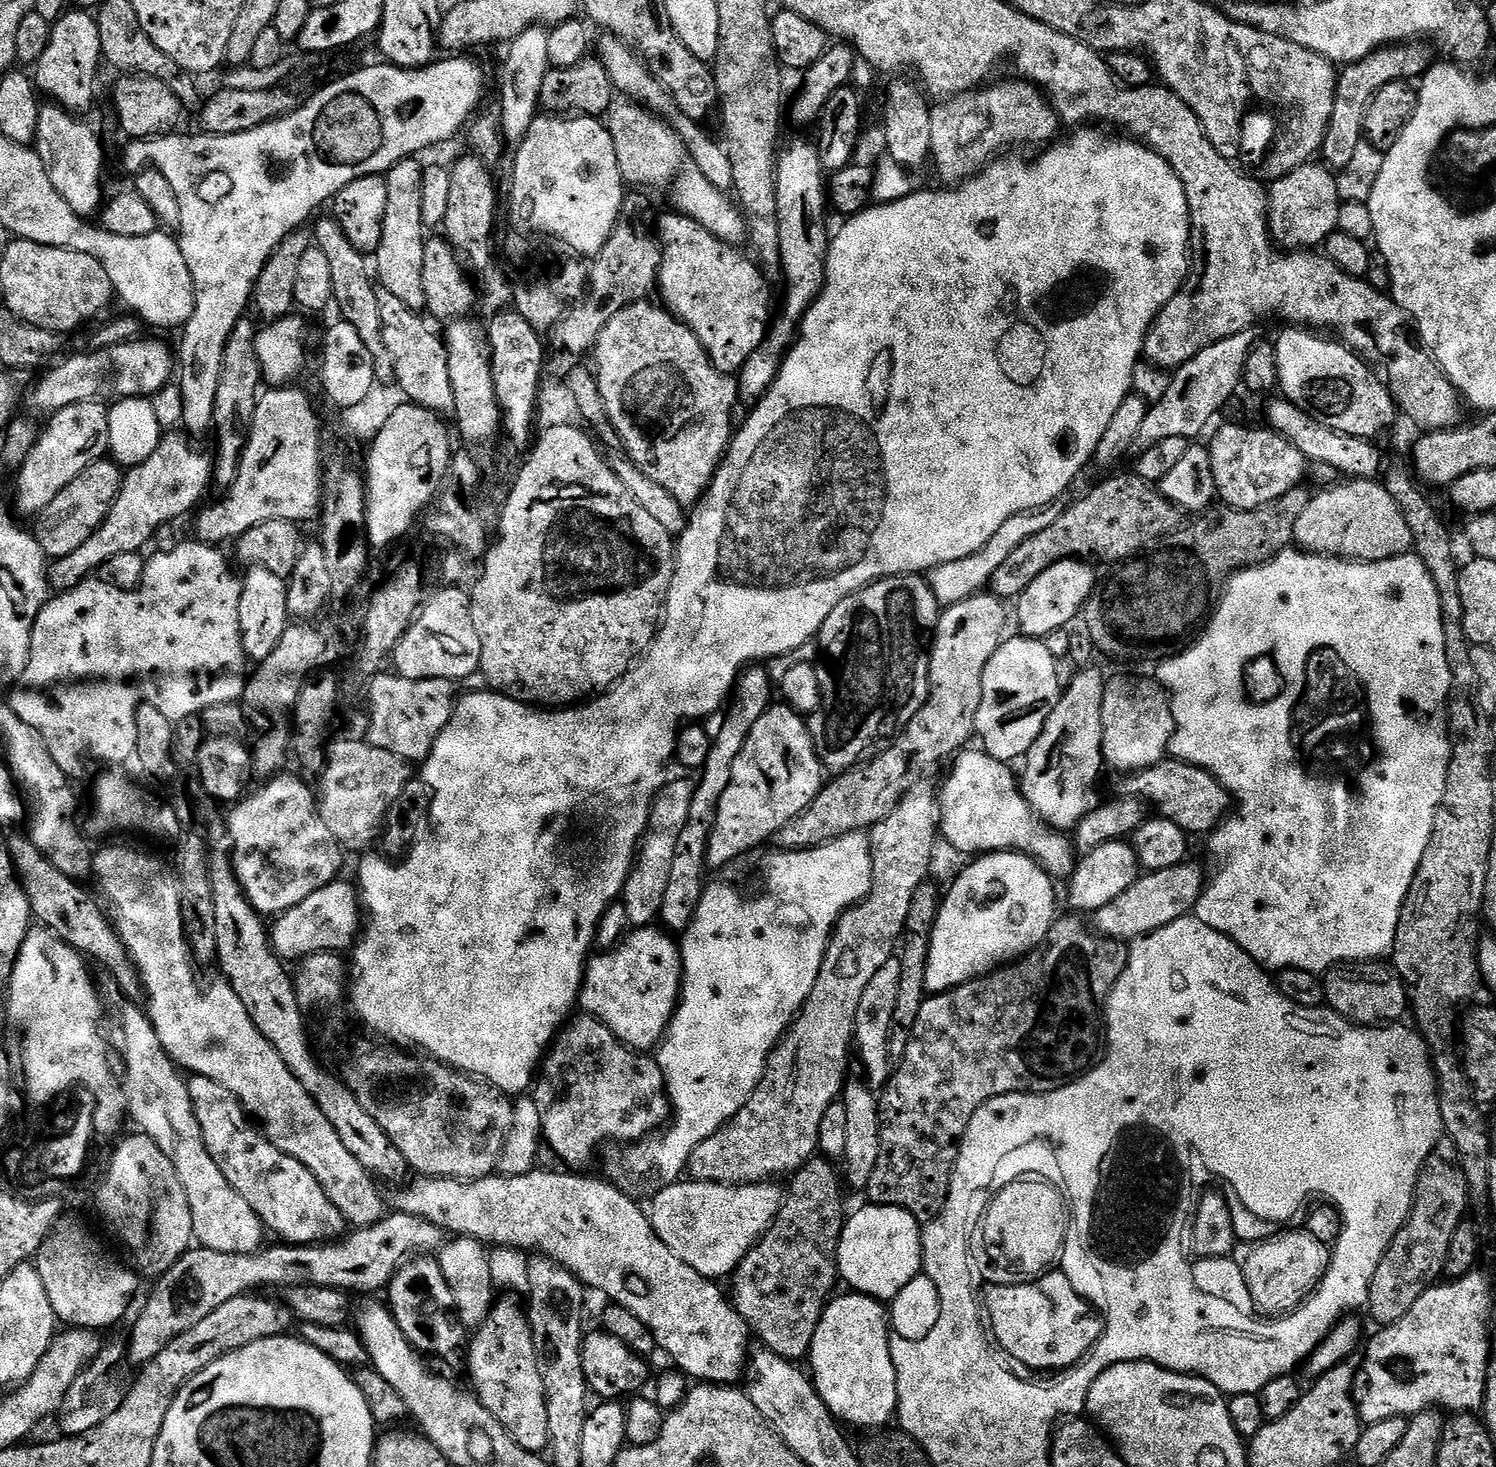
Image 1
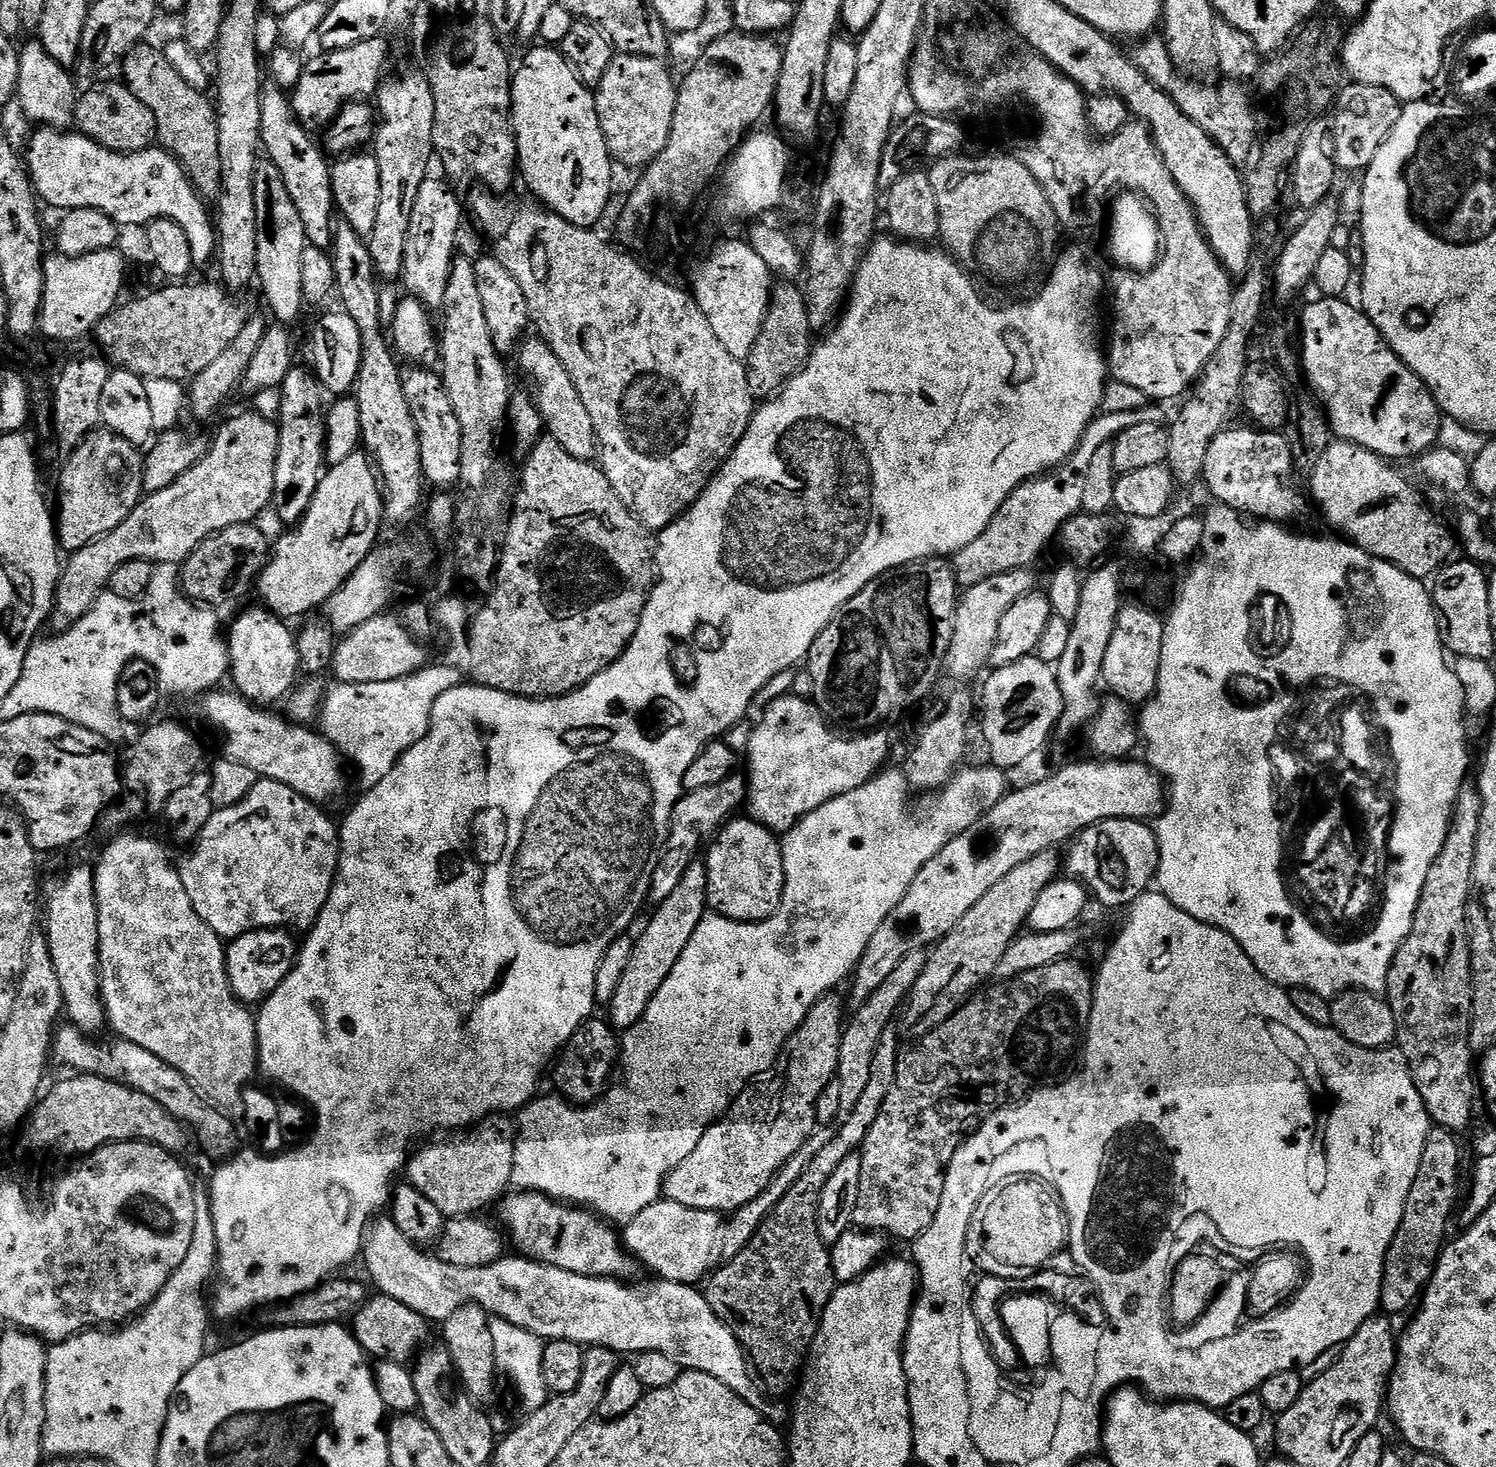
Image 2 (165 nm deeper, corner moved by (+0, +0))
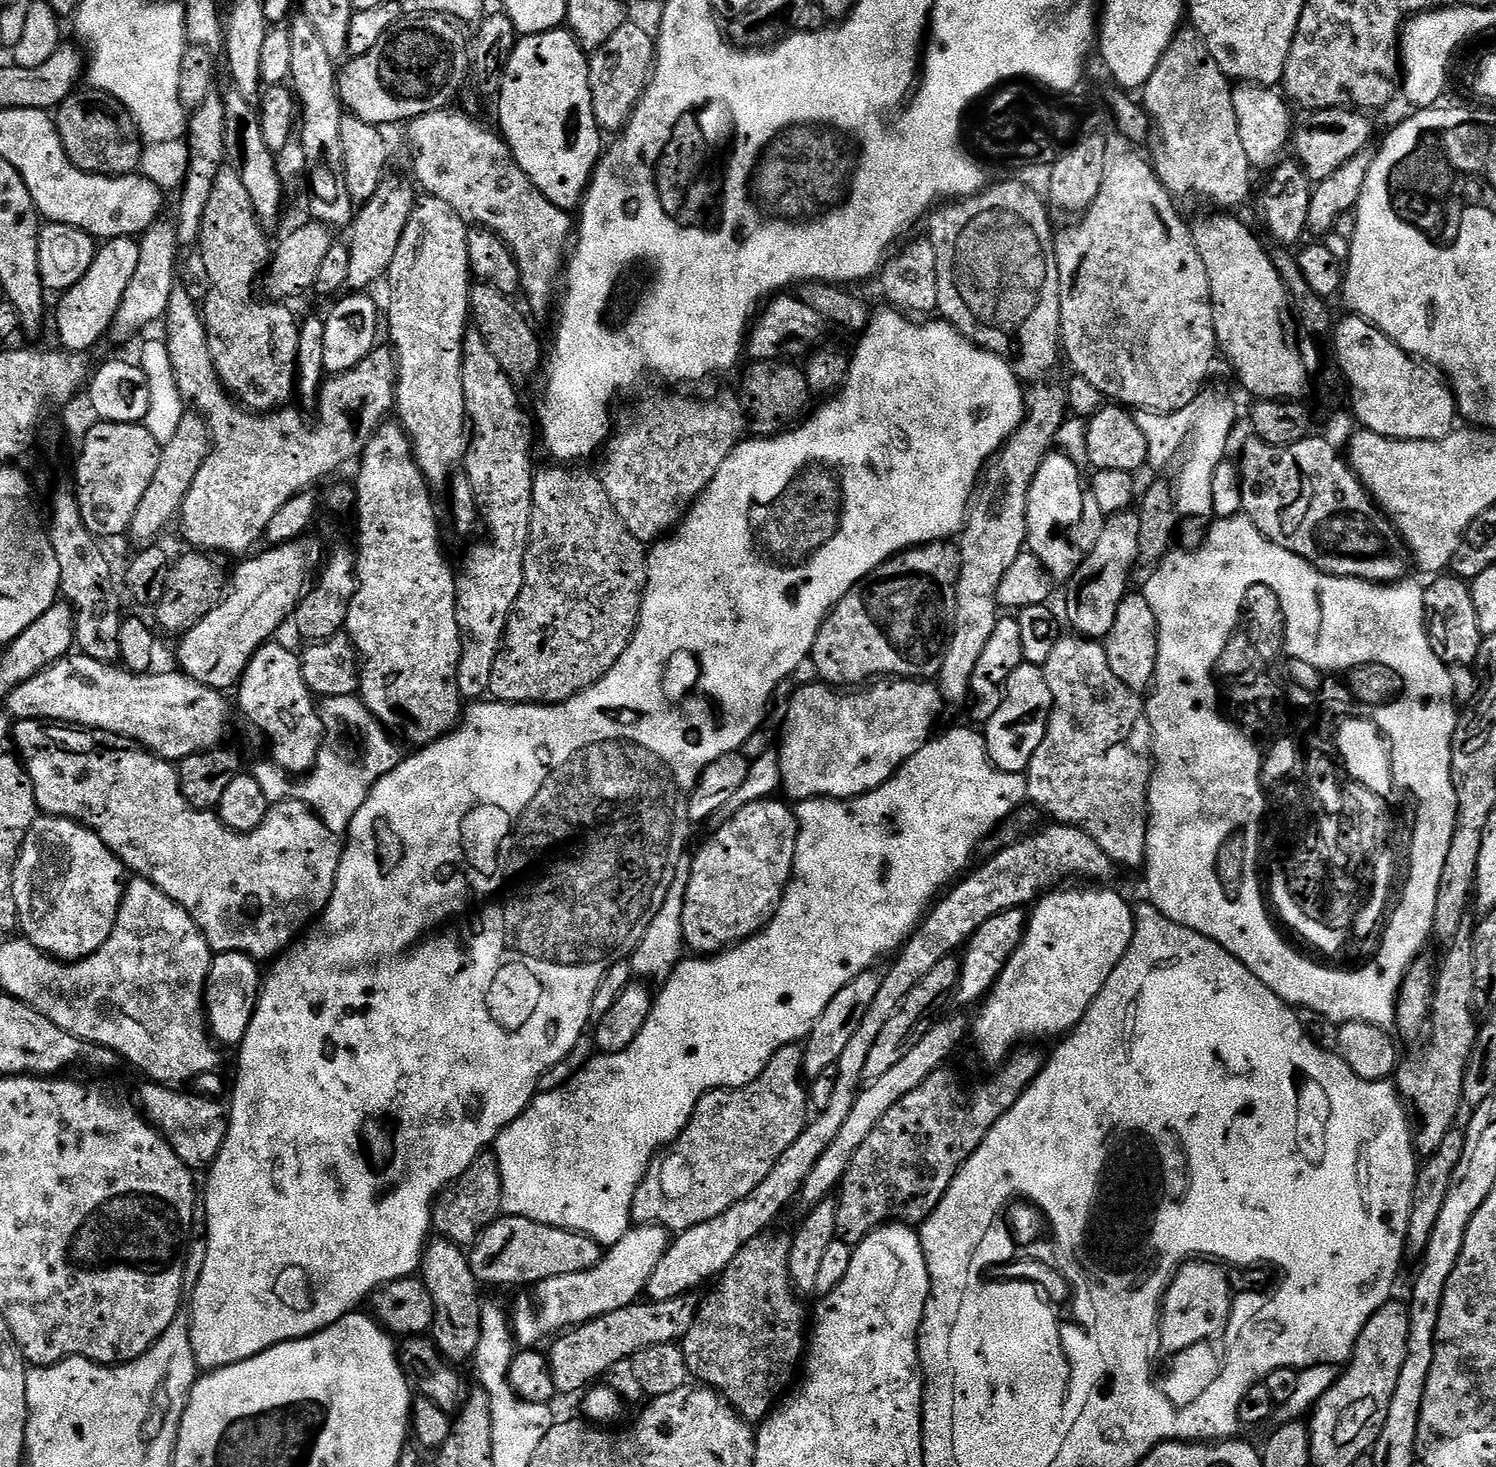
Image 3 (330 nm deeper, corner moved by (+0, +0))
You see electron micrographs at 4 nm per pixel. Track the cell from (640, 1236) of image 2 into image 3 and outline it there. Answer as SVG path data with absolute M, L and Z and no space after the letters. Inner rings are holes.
M658 1224L633 1226L628 1229L628 1233L618 1243L611 1245L601 1255L598 1266L578 1274L562 1274L558 1278L546 1278L541 1284L535 1285L531 1289L532 1296L522 1297L517 1302L516 1309L511 1309L510 1323L515 1343L521 1349L532 1350L539 1345L536 1344L539 1340L546 1339L545 1341L547 1341L565 1330L579 1328L580 1325L588 1323L589 1320L596 1320L599 1316L605 1316L614 1310L637 1303L645 1295L650 1282L650 1274L654 1274L658 1262L662 1262L662 1256L666 1254L669 1243L670 1233L668 1229L661 1228Z

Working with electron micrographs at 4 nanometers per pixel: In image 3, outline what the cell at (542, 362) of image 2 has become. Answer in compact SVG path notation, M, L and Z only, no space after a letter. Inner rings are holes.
M476 282L471 285L468 294L470 320L474 330L482 334L486 342L486 350L494 354L498 366L512 379L512 383L523 386L536 371L542 368L542 352L540 356L540 340L528 320L512 305L513 301L500 293L492 284Z

